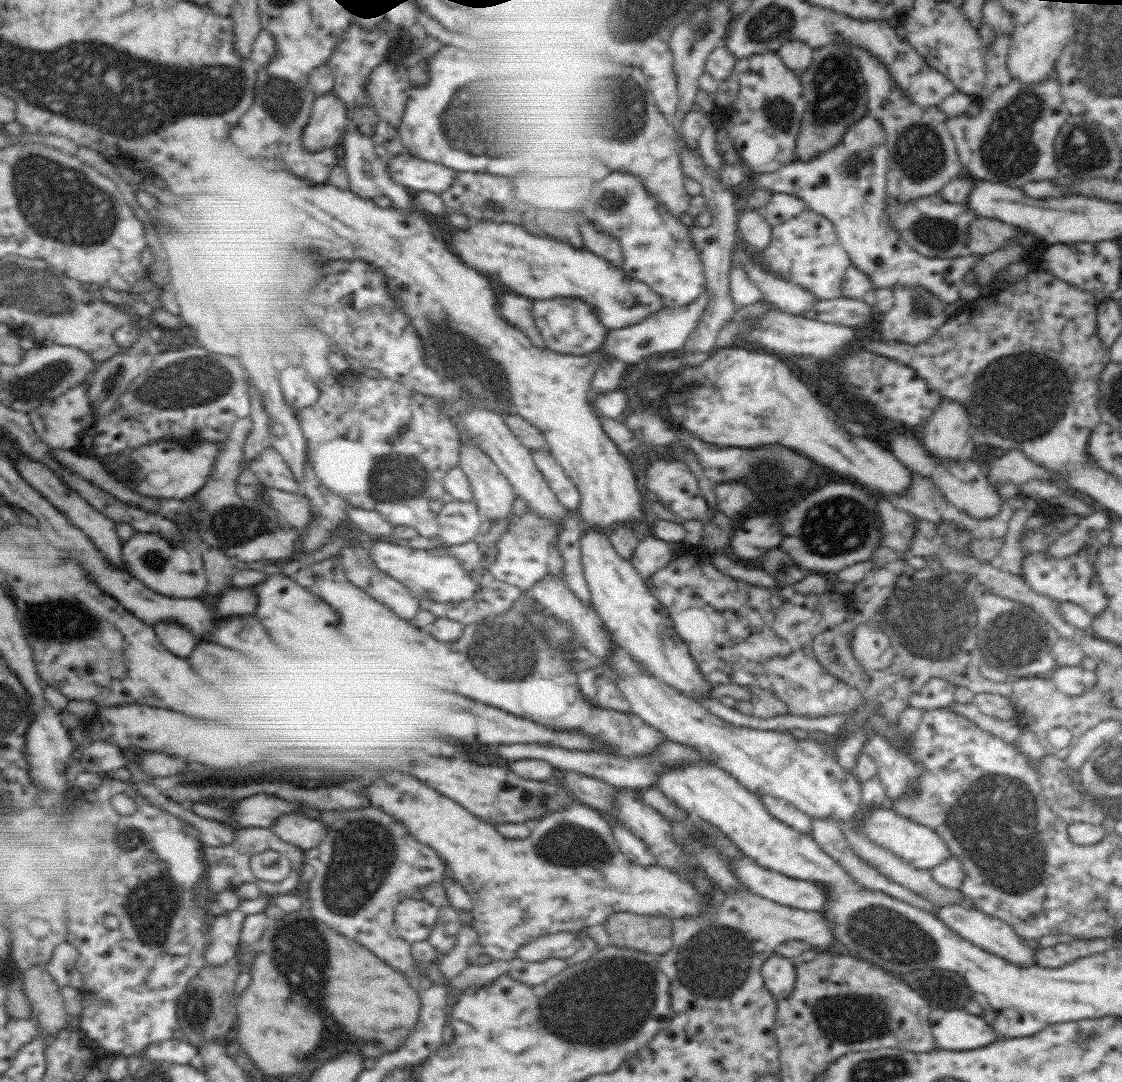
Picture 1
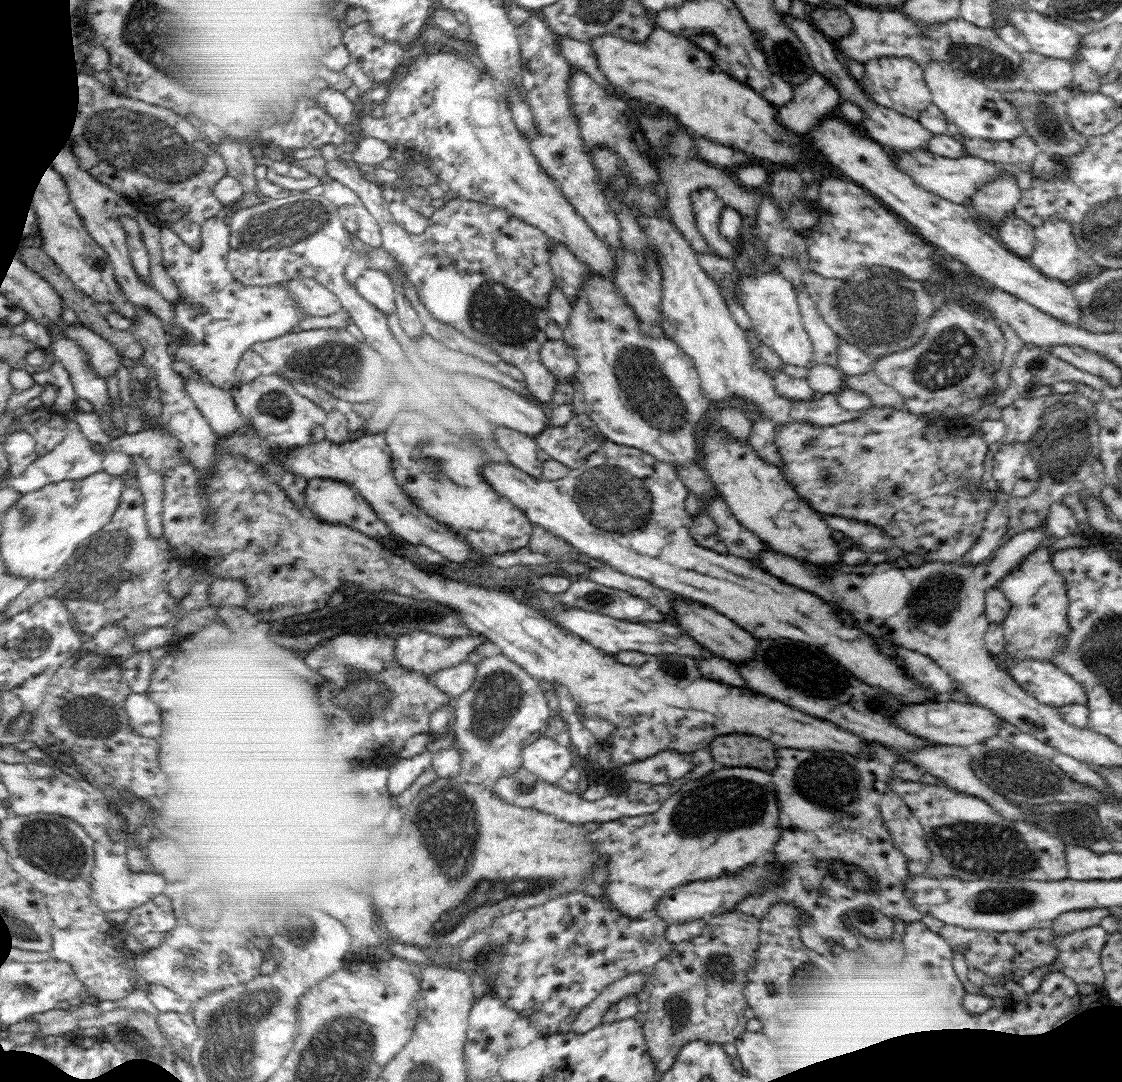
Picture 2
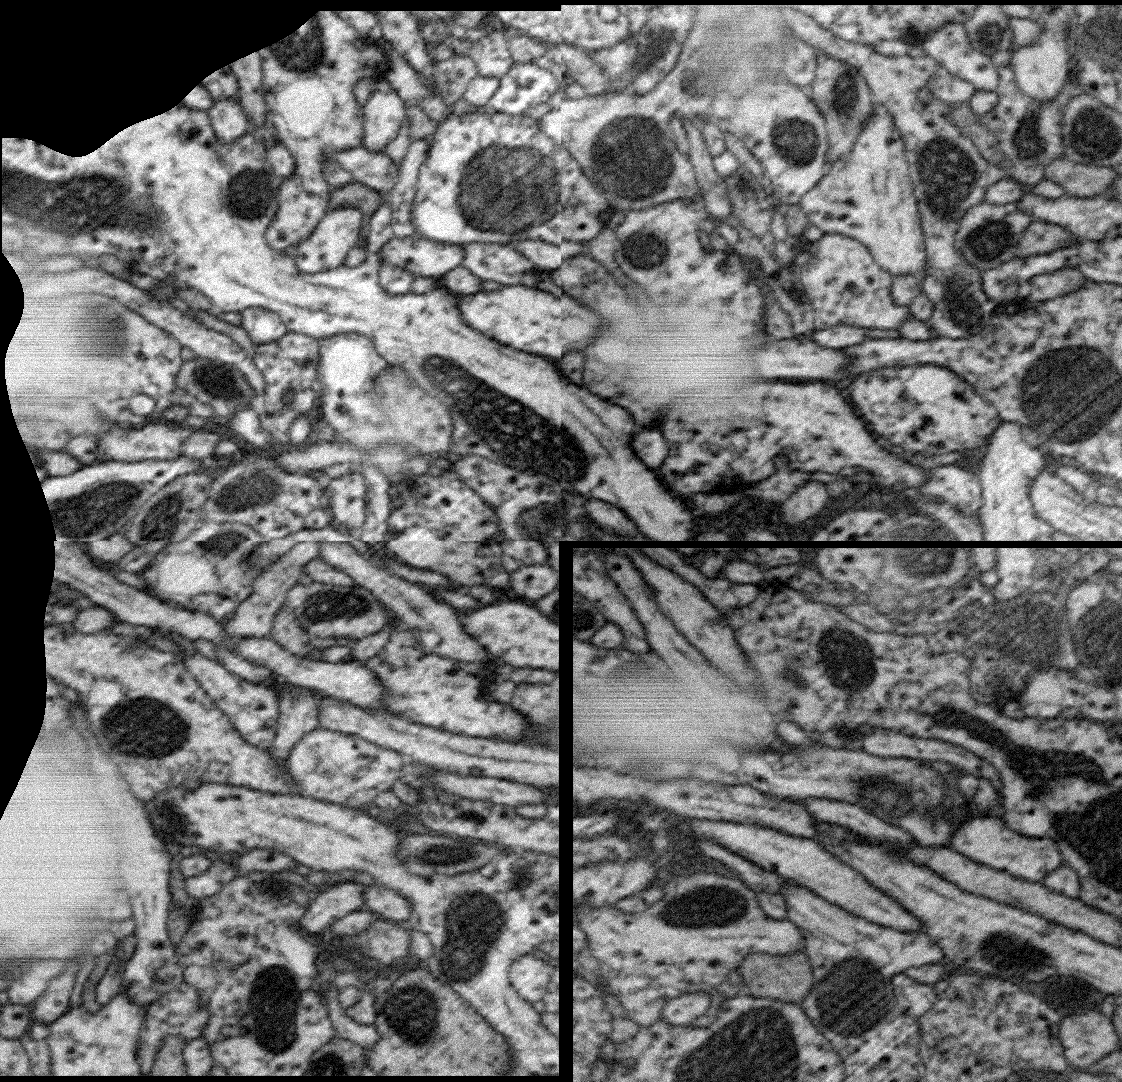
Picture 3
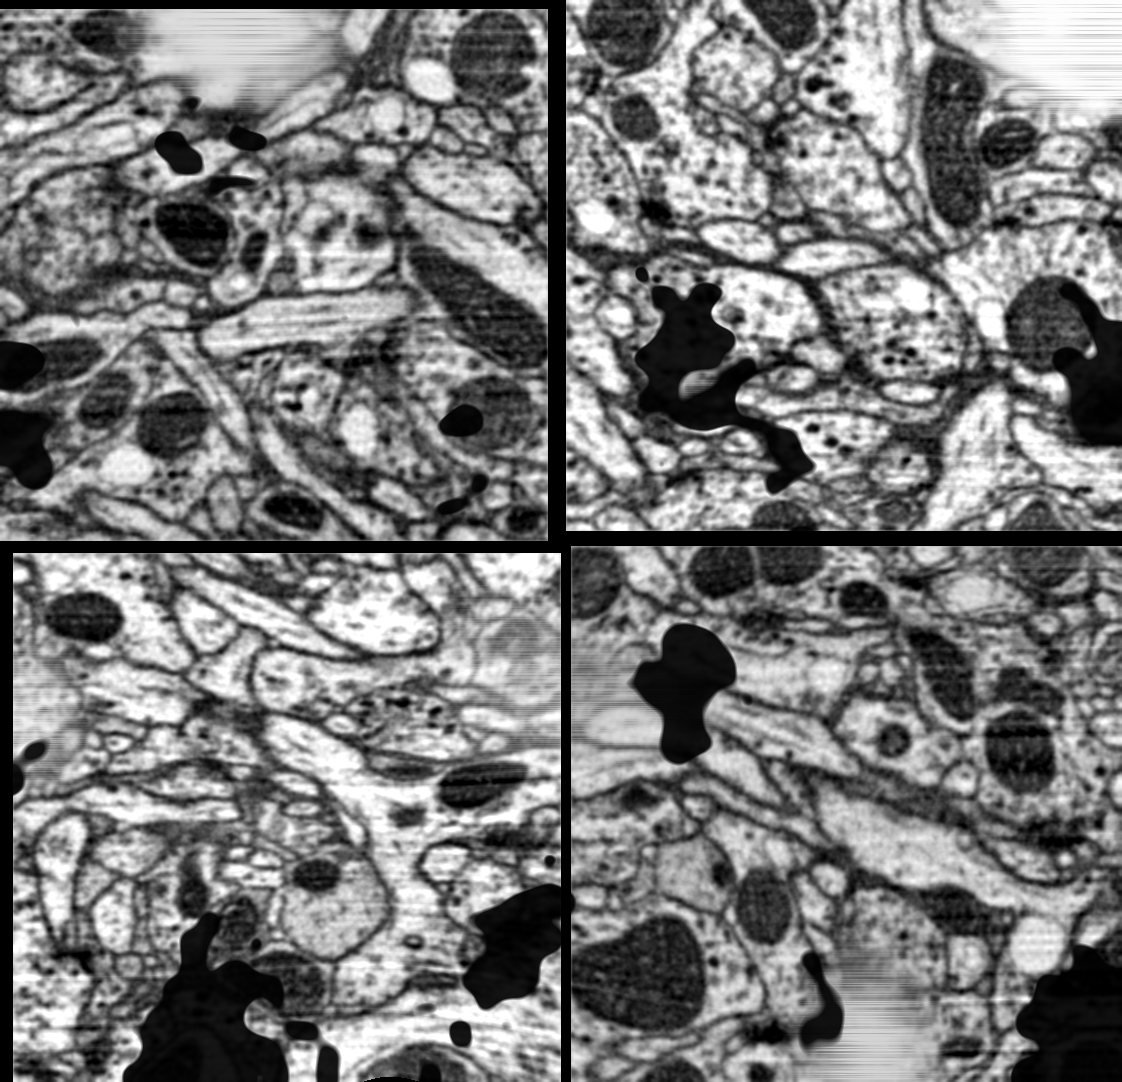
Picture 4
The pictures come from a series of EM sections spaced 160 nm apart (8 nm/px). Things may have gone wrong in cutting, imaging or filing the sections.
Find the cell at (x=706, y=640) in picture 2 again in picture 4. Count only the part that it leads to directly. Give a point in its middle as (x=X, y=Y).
(x=766, y=917)

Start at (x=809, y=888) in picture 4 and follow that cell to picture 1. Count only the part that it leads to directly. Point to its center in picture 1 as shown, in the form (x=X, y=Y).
(x=779, y=976)

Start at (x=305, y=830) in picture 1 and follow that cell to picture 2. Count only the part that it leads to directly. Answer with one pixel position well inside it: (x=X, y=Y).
(x=456, y=682)

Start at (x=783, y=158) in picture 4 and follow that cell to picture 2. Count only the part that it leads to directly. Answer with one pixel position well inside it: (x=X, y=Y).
(x=901, y=86)

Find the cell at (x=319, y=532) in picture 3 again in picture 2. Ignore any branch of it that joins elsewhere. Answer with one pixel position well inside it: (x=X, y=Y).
(x=217, y=319)

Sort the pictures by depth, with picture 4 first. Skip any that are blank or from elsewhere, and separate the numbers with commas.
4, 3, 1, 2

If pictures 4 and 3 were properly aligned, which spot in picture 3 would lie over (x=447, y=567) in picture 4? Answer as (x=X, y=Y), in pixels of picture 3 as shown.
(x=475, y=640)

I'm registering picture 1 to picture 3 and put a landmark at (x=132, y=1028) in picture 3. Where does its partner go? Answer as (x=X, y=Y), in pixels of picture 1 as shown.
(x=12, y=916)

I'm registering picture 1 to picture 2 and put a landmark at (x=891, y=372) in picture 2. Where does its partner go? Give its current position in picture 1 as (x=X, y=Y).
(x=771, y=537)

